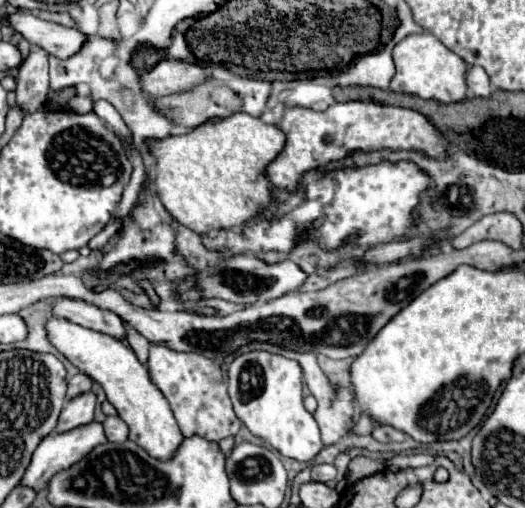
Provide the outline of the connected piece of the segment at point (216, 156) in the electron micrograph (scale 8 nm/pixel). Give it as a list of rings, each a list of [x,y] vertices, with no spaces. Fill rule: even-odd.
[[[249,114],[211,118],[185,134],[147,140],[155,158],[157,198],[173,220],[197,234],[243,226],[271,202],[271,184],[263,172],[283,144],[285,134],[277,126]]]

